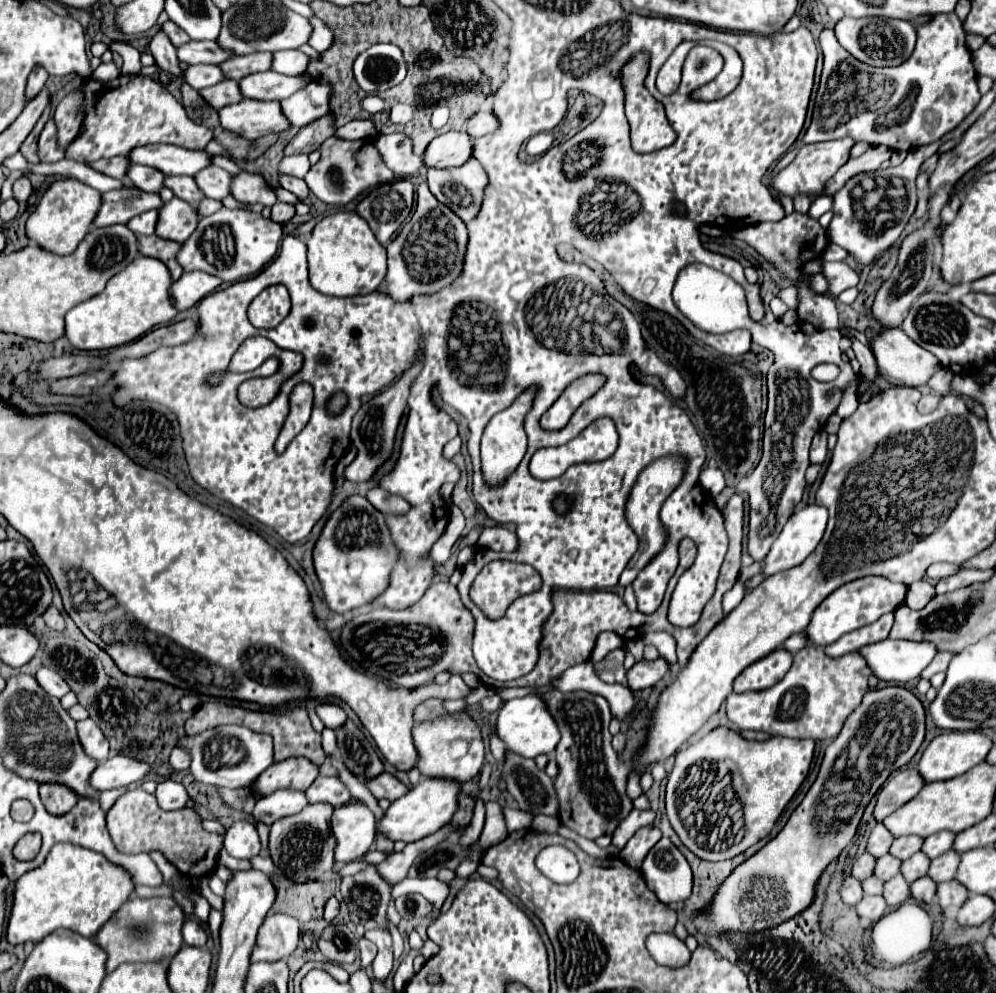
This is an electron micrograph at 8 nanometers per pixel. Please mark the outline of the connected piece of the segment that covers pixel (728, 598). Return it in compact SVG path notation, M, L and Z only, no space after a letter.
M738 581L738 583L724 595L724 613L730 613L730 611L742 601L744 593L746 593L746 587L744 587L742 581Z

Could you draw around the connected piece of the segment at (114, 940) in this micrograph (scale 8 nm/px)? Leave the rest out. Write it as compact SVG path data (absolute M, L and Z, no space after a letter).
M132 897L128 899L118 915L98 931L96 941L100 947L108 953L106 969L108 973L114 971L122 963L138 963L138 961L164 961L170 963L174 955L182 947L182 925L184 925L184 911L178 907L174 899L168 897L152 897L152 899L140 899Z

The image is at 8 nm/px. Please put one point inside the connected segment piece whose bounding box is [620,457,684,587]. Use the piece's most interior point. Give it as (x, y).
(657, 482)

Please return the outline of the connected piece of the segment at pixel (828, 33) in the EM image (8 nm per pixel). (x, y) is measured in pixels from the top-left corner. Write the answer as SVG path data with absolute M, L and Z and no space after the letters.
M954 11L938 13L918 25L916 31L918 43L906 63L898 67L870 67L842 49L832 29L824 29L820 33L824 53L822 81L804 143L852 137L854 141L886 145L894 151L910 151L936 143L954 131L980 101L962 21Z

